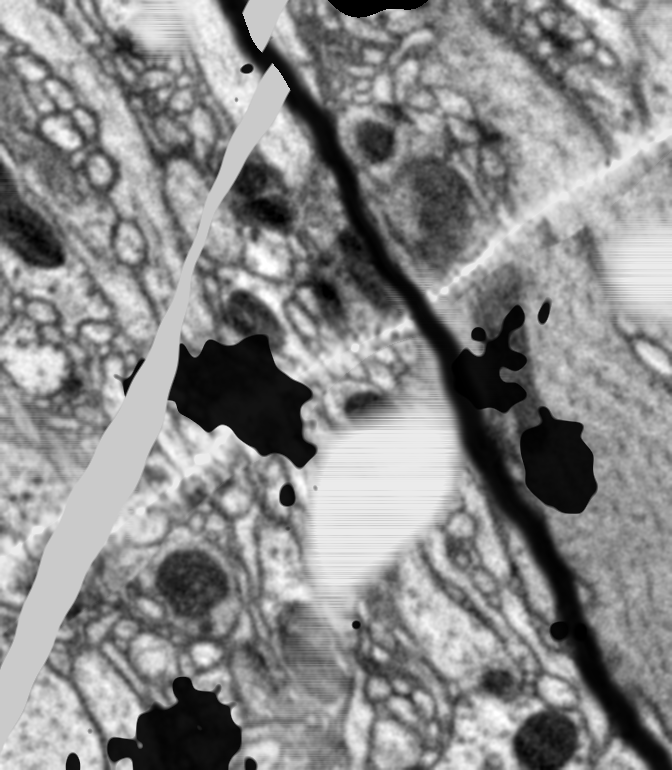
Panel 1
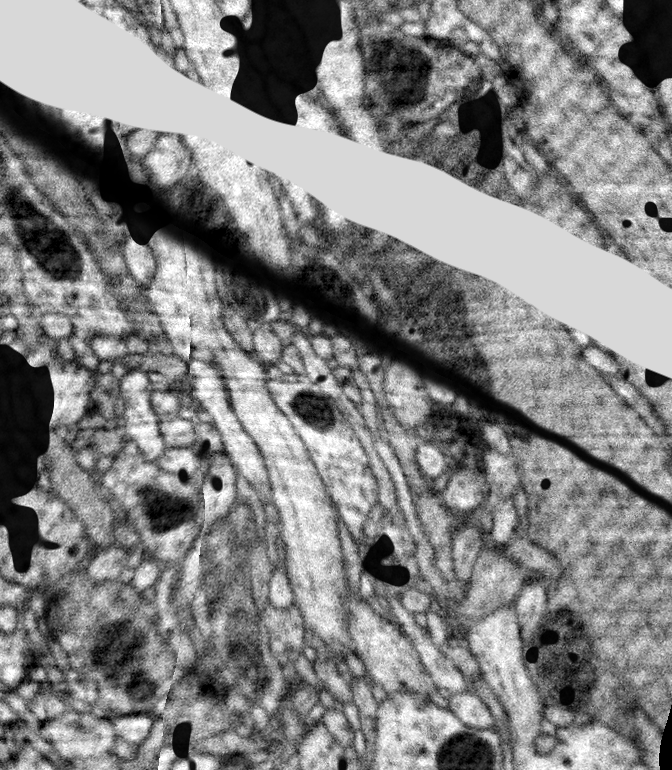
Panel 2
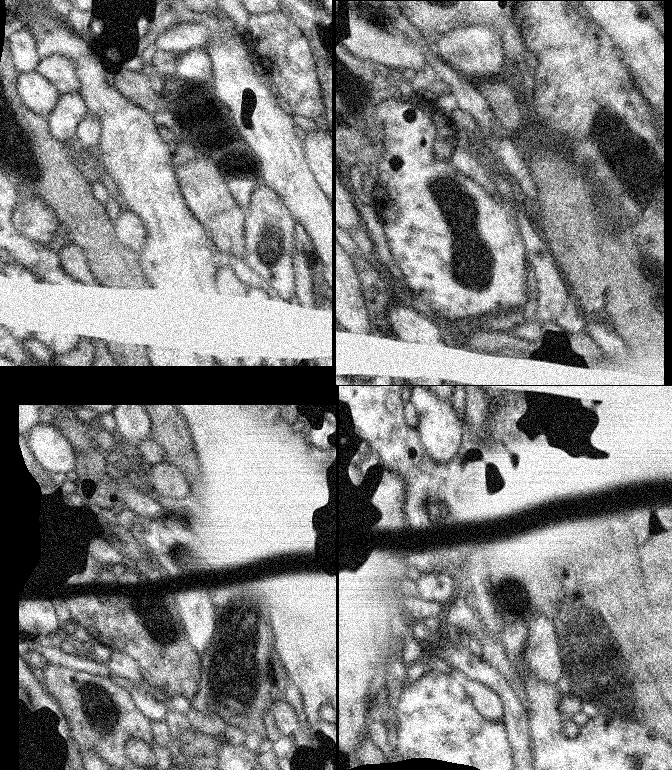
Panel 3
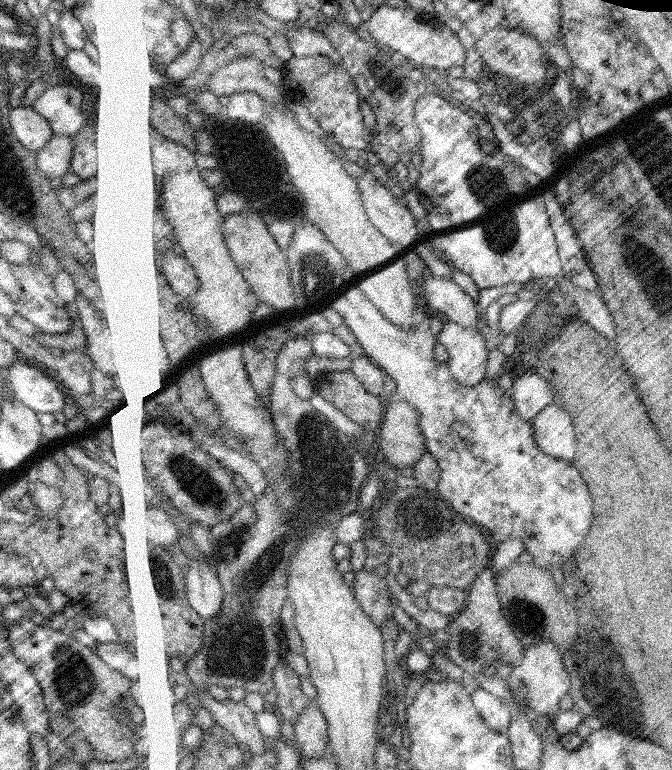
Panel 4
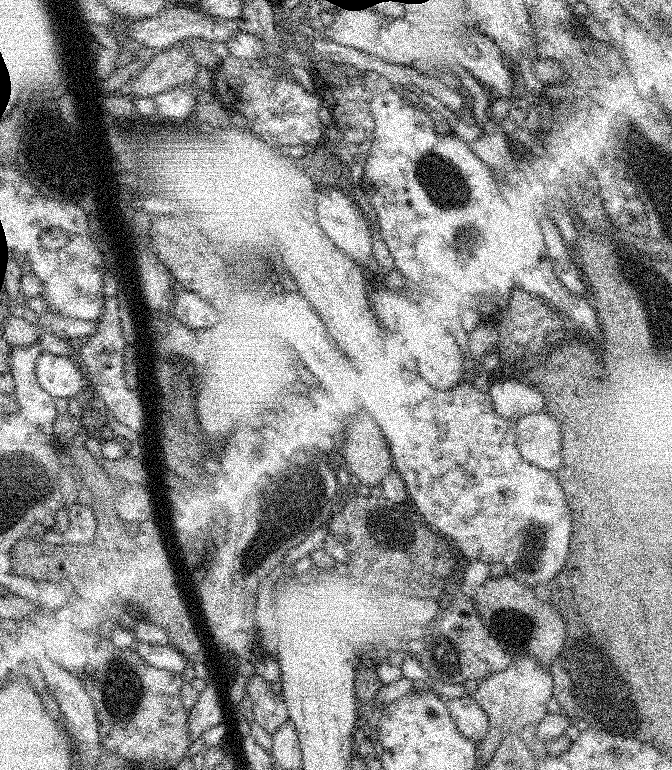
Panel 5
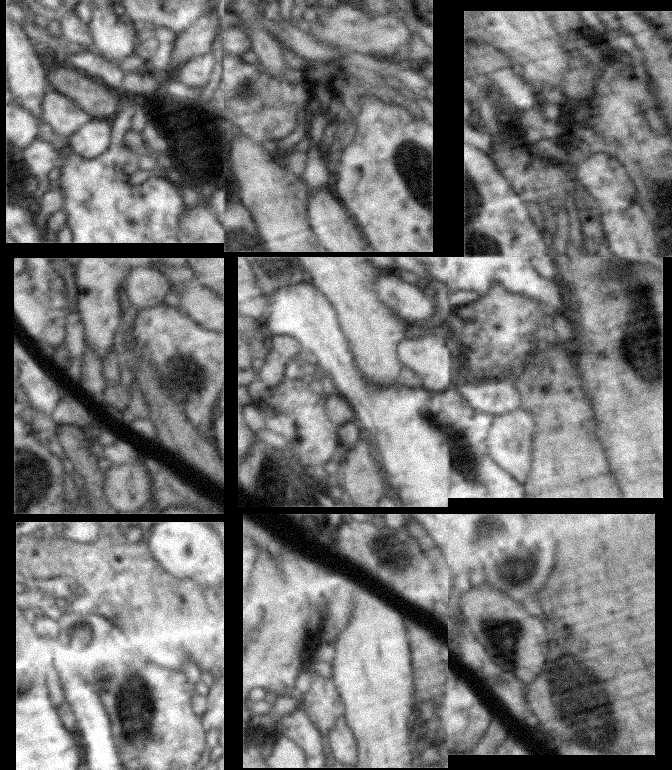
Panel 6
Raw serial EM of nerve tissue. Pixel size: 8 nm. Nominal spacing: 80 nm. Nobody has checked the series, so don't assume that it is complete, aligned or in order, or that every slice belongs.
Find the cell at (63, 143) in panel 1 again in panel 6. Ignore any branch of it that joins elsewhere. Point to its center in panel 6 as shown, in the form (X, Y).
(16, 125)

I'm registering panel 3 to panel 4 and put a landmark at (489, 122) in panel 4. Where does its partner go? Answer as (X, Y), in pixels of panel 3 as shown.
(445, 122)

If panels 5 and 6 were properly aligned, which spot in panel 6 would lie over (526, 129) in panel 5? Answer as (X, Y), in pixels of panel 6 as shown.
(541, 137)

